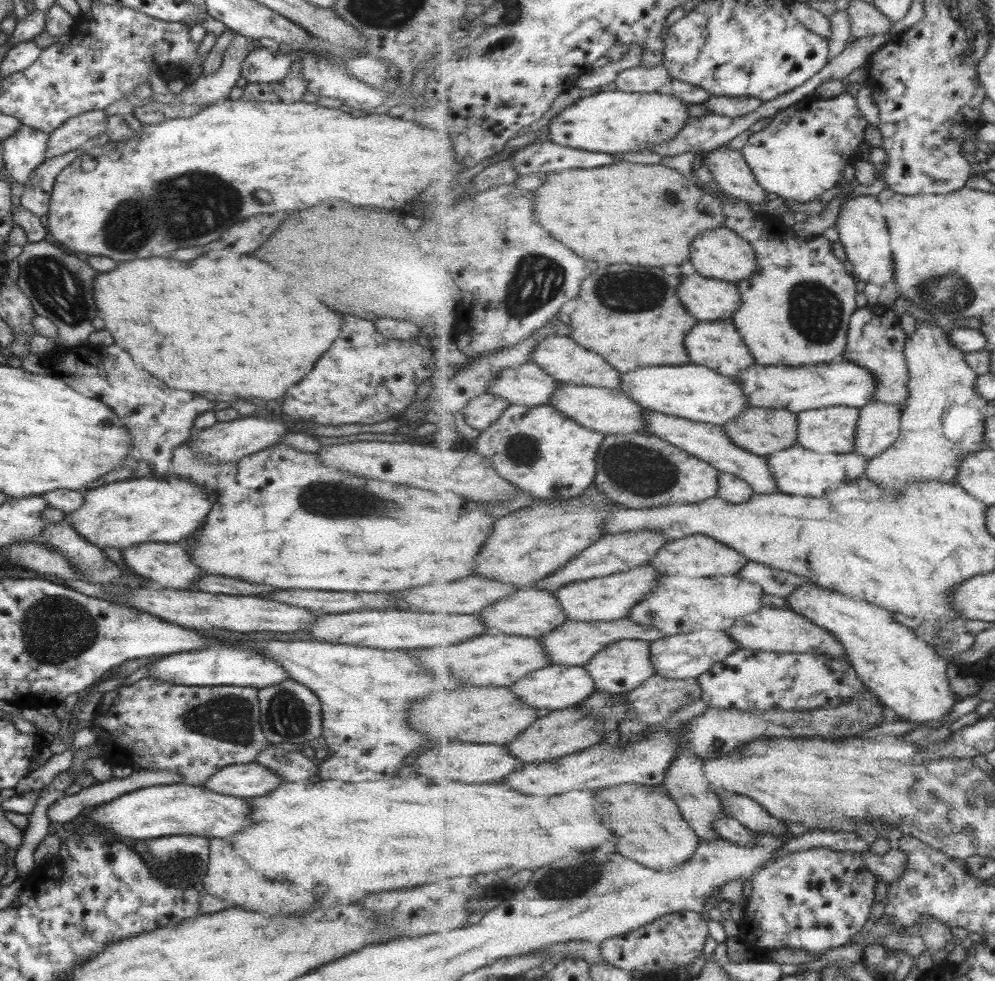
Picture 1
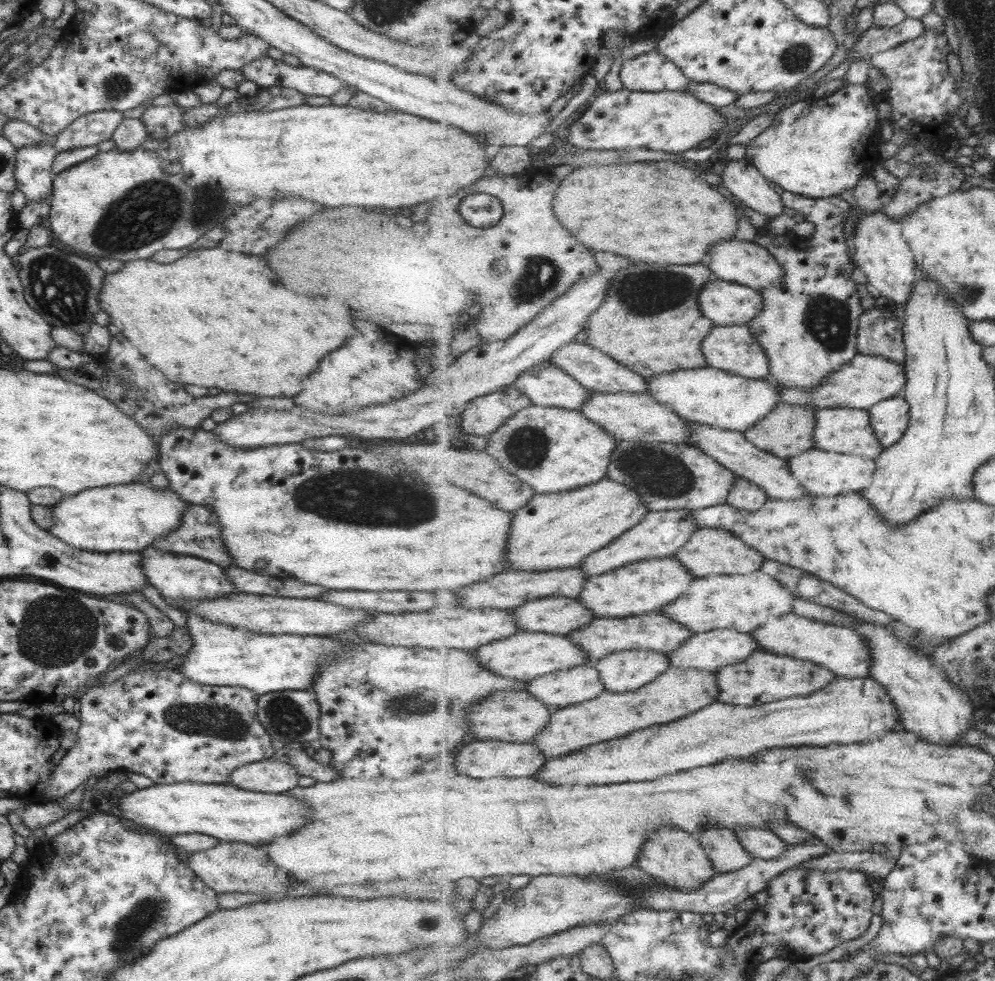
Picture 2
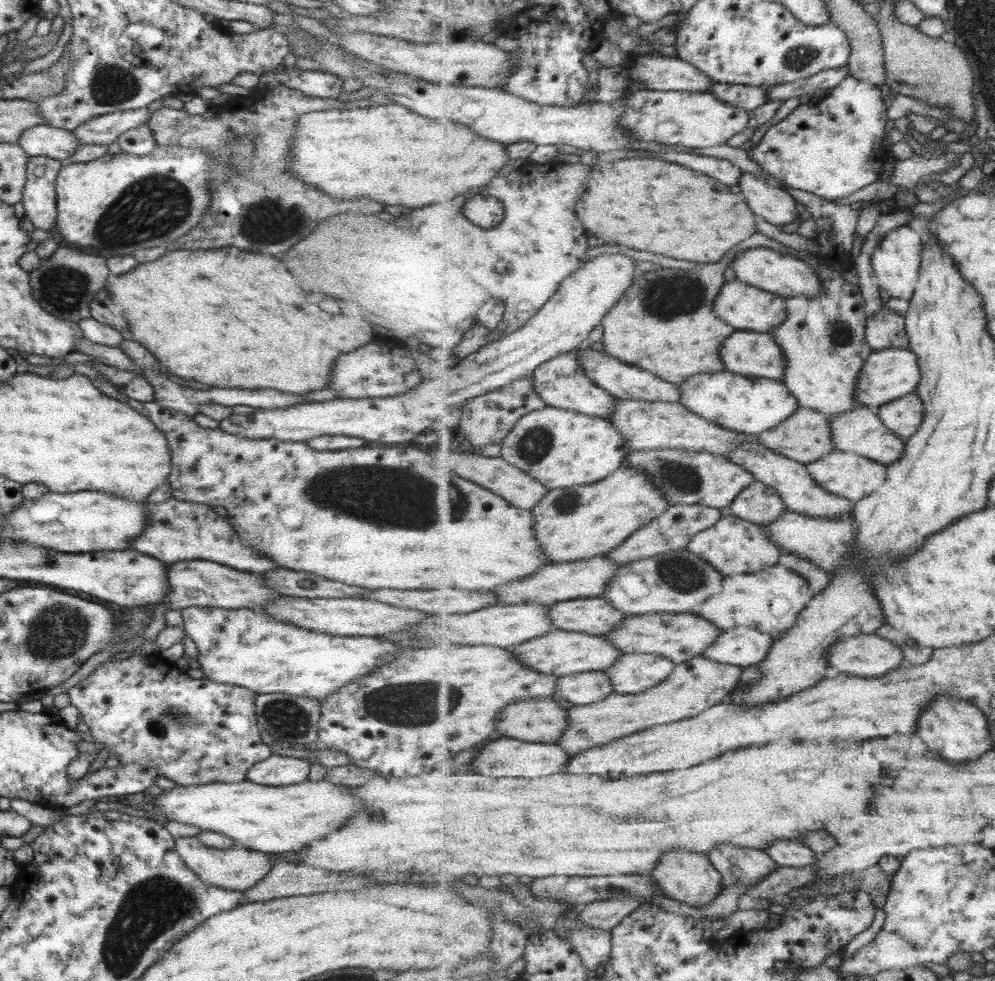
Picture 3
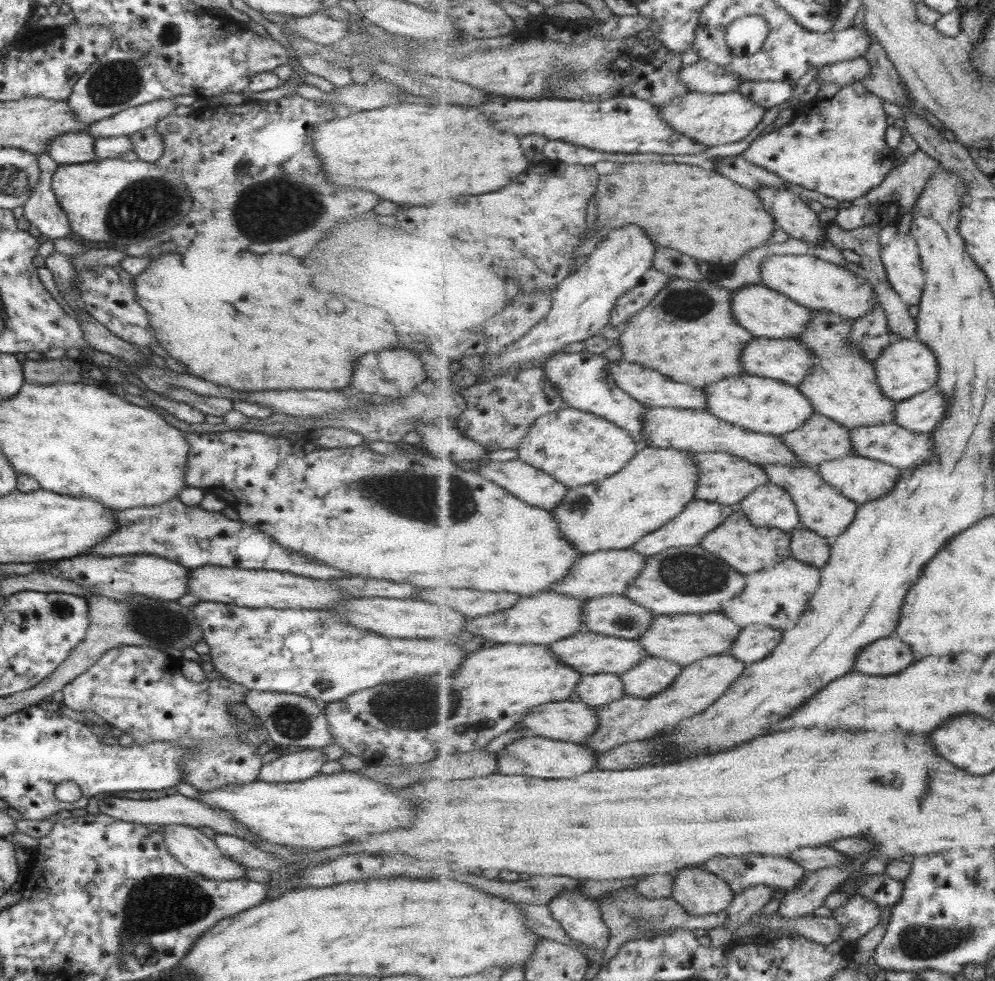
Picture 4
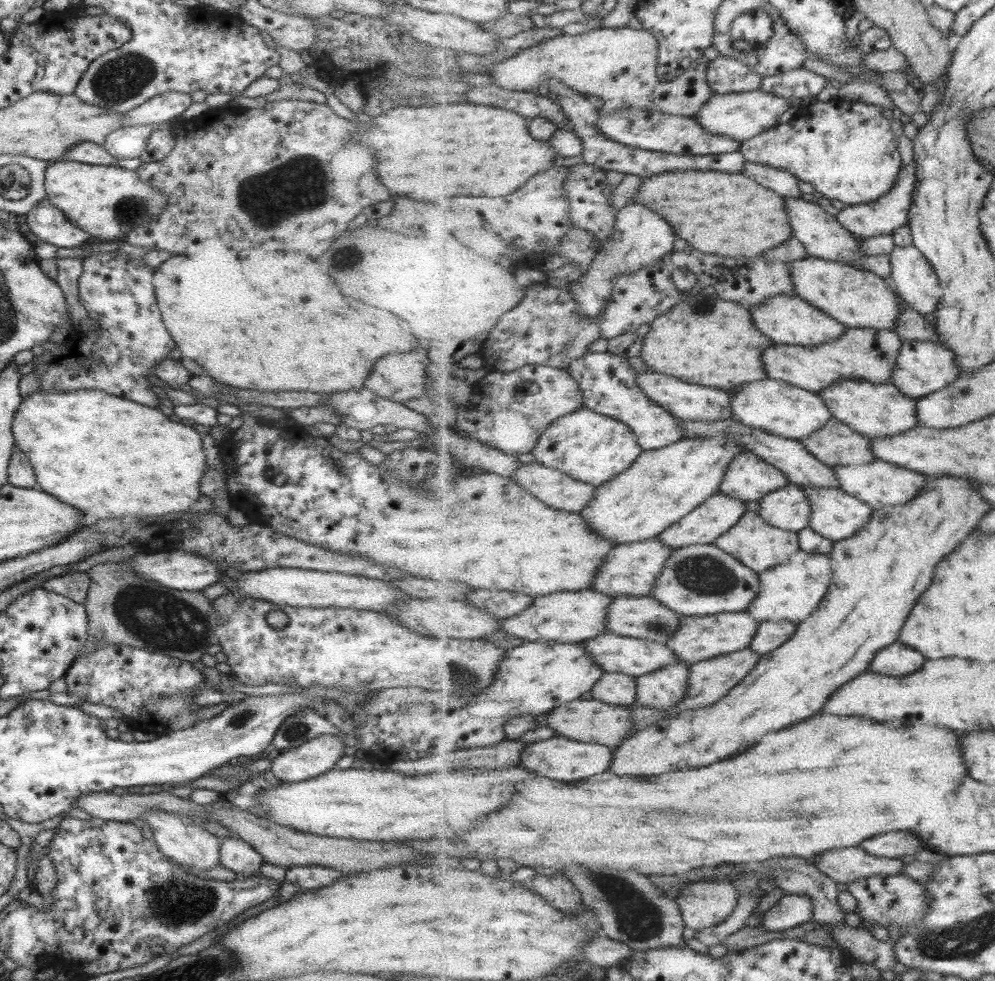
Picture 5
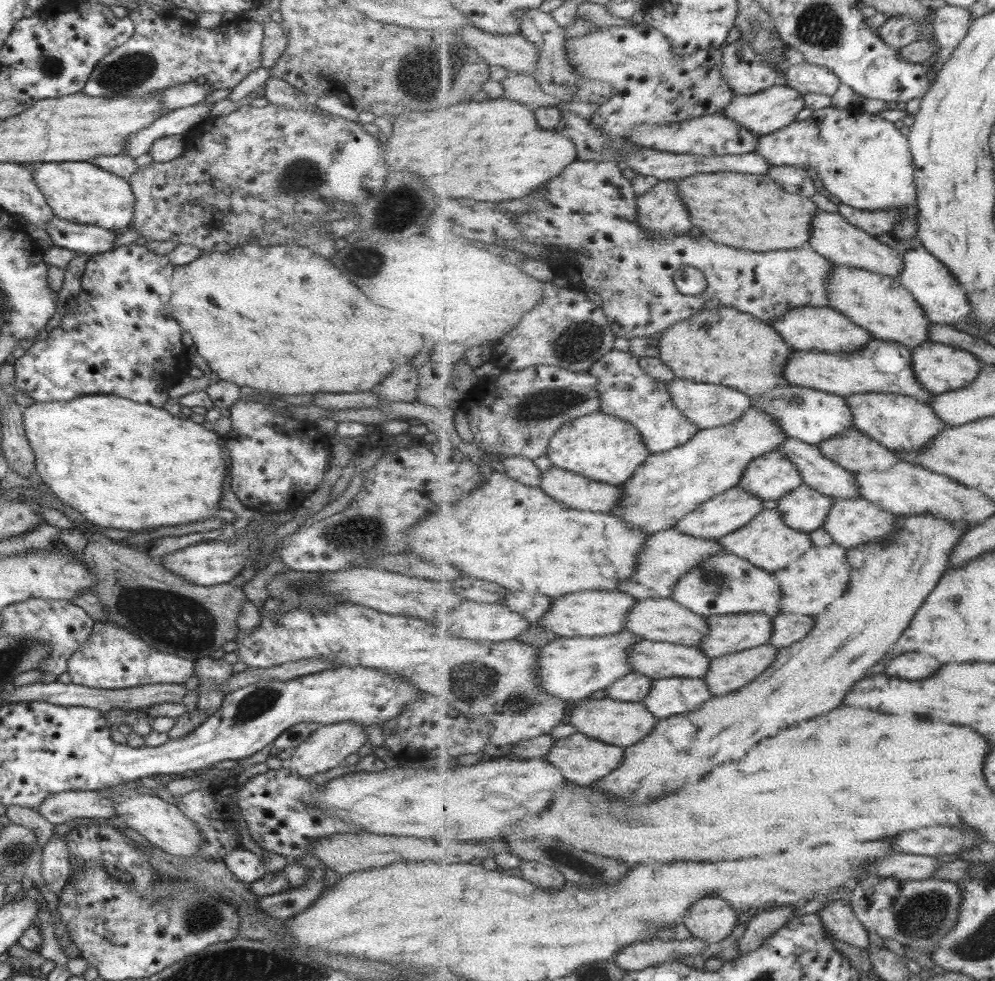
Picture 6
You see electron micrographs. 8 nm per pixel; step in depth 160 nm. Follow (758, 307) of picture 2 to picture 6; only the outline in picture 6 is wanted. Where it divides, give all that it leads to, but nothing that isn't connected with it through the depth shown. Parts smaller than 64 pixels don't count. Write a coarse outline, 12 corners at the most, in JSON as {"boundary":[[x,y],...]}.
{"boundary":[[797,307],[773,324],[797,351],[852,353],[876,339],[845,313]]}

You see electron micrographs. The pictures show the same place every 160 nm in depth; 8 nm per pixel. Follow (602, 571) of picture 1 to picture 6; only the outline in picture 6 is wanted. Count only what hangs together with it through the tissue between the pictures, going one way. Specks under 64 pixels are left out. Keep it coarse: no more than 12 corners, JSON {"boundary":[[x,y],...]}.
{"boundary":[[741,486],[674,528],[717,541],[752,523],[763,501]]}

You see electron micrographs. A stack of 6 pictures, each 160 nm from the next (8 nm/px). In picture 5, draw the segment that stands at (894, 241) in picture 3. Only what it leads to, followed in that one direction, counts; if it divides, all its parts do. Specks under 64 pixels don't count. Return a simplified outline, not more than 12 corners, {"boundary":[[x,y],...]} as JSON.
{"boundary":[[914,245],[890,252],[895,291],[917,312],[931,314],[944,287]]}

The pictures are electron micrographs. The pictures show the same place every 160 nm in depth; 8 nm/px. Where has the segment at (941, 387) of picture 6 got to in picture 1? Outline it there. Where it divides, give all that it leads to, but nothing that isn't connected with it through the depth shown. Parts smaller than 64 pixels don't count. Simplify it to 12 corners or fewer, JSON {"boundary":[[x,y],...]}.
{"boundary":[[843,359],[755,363],[735,377],[753,407],[874,402],[877,379]]}

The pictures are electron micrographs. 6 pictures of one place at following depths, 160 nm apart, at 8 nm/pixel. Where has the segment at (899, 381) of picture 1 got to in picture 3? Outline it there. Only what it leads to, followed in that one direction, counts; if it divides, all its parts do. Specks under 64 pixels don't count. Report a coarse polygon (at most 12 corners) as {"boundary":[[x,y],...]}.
{"boundary":[[883,307],[868,317],[874,351],[908,348],[905,315]]}

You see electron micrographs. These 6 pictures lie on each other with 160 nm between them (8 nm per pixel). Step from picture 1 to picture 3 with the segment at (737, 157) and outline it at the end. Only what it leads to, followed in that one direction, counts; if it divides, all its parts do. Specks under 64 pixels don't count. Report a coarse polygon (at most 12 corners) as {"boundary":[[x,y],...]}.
{"boundary":[[757,174],[738,186],[752,211],[782,227],[799,216],[796,198]]}

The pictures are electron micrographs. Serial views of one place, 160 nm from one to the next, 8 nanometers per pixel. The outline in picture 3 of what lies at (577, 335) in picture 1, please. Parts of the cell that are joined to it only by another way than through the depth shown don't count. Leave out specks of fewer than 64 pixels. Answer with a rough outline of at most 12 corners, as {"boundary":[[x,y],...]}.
{"boundary":[[755,232],[716,263],[637,272],[603,320],[604,352],[680,385],[725,371],[714,311]]}

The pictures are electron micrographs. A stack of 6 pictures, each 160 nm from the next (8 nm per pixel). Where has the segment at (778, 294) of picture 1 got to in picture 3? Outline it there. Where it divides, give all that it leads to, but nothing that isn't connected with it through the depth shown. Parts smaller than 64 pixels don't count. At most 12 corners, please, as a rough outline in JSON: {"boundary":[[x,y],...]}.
{"boundary":[[789,186],[819,298],[785,298],[783,382],[828,416],[867,407],[865,300],[843,278],[861,209]]}

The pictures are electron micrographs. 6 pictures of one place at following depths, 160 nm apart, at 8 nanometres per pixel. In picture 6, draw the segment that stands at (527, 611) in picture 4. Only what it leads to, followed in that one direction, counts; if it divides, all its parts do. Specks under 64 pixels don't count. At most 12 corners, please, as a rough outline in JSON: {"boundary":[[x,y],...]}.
{"boundary":[[579,591],[553,601],[538,626],[564,638],[625,630],[638,599]]}

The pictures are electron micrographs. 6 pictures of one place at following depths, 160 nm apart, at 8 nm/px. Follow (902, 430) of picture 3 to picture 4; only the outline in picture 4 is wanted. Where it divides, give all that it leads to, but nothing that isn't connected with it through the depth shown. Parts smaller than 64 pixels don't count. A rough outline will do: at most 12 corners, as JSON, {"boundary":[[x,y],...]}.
{"boundary":[[940,386],[896,404],[895,423],[931,433],[948,415]]}

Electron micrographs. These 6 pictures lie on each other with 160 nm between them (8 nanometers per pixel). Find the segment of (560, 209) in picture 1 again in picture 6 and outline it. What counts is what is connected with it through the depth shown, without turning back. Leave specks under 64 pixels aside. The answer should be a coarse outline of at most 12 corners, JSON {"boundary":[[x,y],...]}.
{"boundary":[[768,174],[680,179],[692,223],[755,252],[809,244],[821,211]]}

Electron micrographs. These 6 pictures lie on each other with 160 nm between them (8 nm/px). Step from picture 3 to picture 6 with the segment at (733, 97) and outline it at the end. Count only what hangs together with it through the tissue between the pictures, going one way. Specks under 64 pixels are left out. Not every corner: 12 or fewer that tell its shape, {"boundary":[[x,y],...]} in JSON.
{"boundary":[[802,62],[785,66],[784,86],[833,96],[841,79]]}

